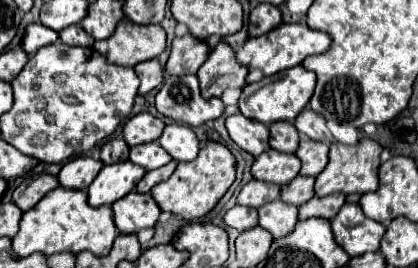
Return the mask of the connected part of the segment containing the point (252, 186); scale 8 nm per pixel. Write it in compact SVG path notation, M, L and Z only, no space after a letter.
M250 180L238 194L238 204L242 206L252 206L252 208L260 208L266 202L276 200L280 194L280 186L270 184L270 182L258 182L258 180Z

